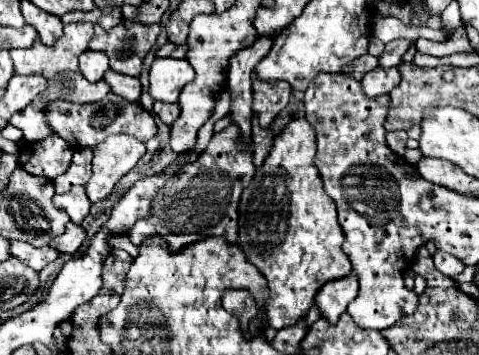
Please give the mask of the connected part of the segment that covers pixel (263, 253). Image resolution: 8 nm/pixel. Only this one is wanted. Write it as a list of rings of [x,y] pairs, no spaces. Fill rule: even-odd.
[[[292,119],[276,135],[272,151],[244,189],[238,205],[238,245],[268,281],[270,299],[266,301],[266,311],[268,325],[274,329],[296,323],[308,313],[316,291],[326,281],[340,279],[352,271],[350,259],[340,247],[344,233],[336,221],[336,205],[324,191],[314,163],[314,133],[306,119]]]

